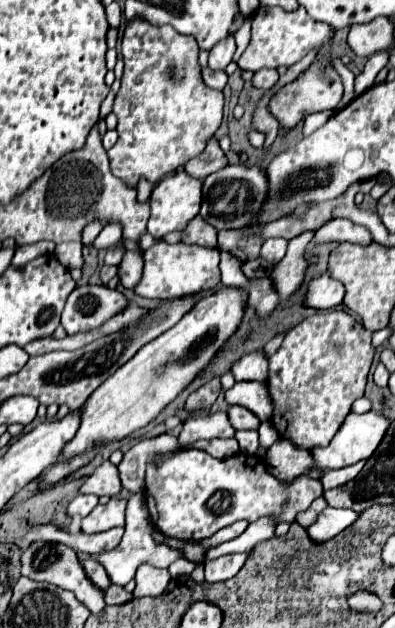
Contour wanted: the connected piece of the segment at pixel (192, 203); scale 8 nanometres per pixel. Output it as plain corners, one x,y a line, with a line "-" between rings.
186,171
164,177
150,195
152,215
148,233
162,239
168,233
182,231
198,215
202,201
202,181
192,179

